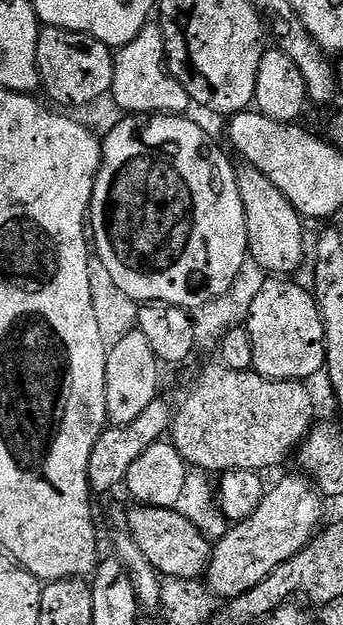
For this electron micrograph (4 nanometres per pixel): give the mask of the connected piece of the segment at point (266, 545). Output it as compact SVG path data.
M298 475L280 480L274 488L271 486L260 501L259 508L246 520L235 522L226 535L213 544L208 587L219 600L229 601L251 591L260 585L260 581L264 581L264 577L302 551L314 538L323 522L323 500L314 483Z

